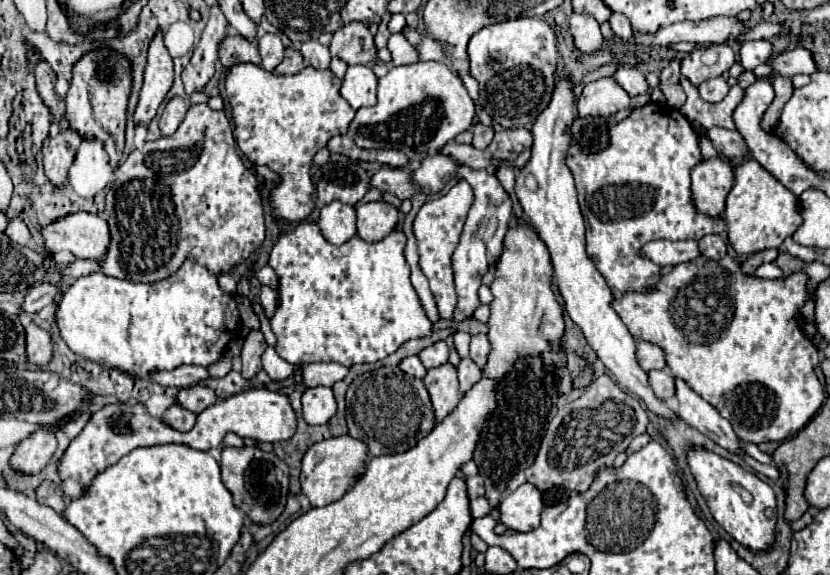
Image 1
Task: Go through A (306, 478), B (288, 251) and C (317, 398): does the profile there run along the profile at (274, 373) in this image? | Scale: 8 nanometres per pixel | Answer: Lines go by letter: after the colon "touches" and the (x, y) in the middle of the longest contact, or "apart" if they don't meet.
A: apart
B: touches (285, 361)
C: apart

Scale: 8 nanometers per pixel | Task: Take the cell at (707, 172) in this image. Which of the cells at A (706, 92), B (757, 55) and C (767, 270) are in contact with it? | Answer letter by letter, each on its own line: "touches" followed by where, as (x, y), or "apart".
A: apart
B: apart
C: apart

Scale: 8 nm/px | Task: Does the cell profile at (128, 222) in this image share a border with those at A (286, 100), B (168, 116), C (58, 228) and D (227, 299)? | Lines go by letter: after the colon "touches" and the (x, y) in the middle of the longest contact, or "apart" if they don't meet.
A: touches (233, 134)
B: touches (179, 125)
C: touches (109, 237)
D: touches (164, 275)

